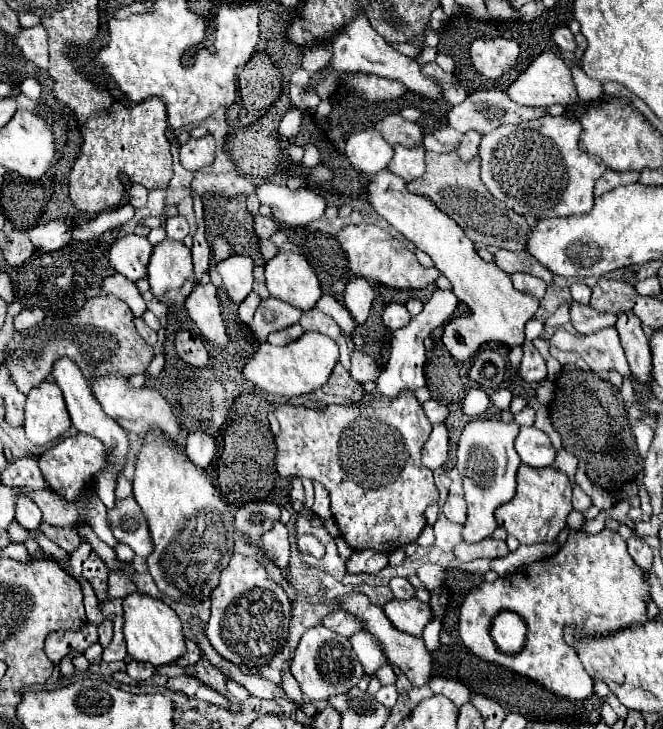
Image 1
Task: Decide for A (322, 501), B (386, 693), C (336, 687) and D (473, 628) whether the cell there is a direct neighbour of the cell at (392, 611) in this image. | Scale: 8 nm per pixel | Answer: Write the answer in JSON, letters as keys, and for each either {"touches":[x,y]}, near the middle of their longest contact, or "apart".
{"A":"apart","B":"apart","C":"apart","D":"apart"}

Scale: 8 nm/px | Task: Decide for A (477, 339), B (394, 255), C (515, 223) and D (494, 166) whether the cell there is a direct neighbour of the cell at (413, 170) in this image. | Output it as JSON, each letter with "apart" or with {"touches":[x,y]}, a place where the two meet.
{"A":{"touches":[396,175]},"B":"apart","C":{"touches":[423,173]},"D":"apart"}

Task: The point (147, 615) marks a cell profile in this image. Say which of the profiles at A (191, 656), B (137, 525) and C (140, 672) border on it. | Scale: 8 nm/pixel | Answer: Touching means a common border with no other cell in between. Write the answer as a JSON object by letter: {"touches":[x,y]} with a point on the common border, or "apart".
{"A":{"touches":[184,652]},"B":"apart","C":{"touches":[145,661]}}

